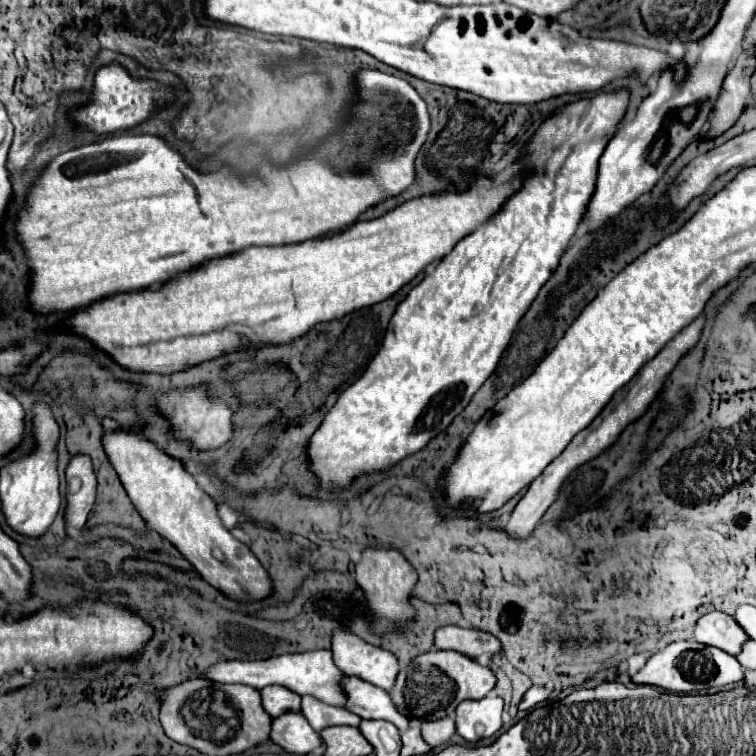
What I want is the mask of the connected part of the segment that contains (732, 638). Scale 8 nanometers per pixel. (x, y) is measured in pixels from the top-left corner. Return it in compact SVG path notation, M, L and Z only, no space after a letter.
M712 611L704 615L698 621L694 633L696 633L696 641L718 647L734 657L736 653L742 653L742 645L748 641L746 633L742 633L742 627L734 621L734 617L722 611Z

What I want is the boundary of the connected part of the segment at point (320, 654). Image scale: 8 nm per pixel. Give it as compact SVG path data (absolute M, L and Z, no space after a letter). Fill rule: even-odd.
M324 649L308 653L286 653L264 661L226 661L210 667L204 677L218 683L244 683L254 689L264 689L266 685L282 685L298 695L312 695L330 705L346 705L342 689L342 679L346 679L346 675L334 665L332 651Z

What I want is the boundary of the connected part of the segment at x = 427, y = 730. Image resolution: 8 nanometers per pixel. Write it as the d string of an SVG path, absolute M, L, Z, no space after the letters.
M442 717L438 721L424 721L422 723L422 737L432 747L446 743L454 733L456 733L456 725L450 717Z

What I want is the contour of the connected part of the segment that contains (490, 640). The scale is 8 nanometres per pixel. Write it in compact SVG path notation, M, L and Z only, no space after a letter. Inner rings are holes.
M442 627L436 631L436 647L444 651L458 651L470 659L492 657L502 651L500 641L484 631L464 627Z

